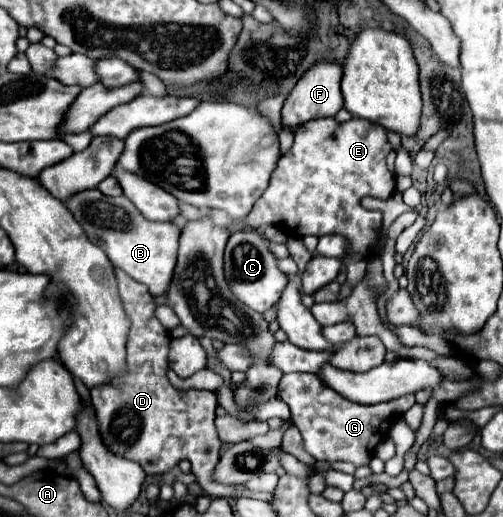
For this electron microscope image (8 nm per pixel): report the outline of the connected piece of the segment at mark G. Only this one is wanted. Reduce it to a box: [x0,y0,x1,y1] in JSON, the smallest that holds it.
[278,373,416,467]

